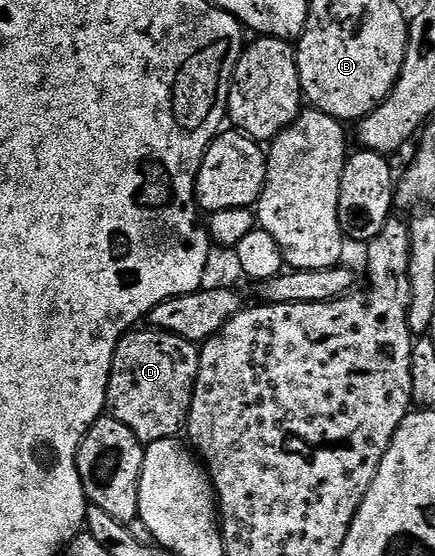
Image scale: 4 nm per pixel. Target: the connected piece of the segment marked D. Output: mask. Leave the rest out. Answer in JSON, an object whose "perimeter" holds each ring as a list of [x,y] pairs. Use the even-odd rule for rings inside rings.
{"perimeter":[[[133,329],[116,347],[108,382],[107,414],[122,421],[147,445],[175,439],[187,428],[194,385],[198,377],[200,347],[180,335],[159,329]]]}

